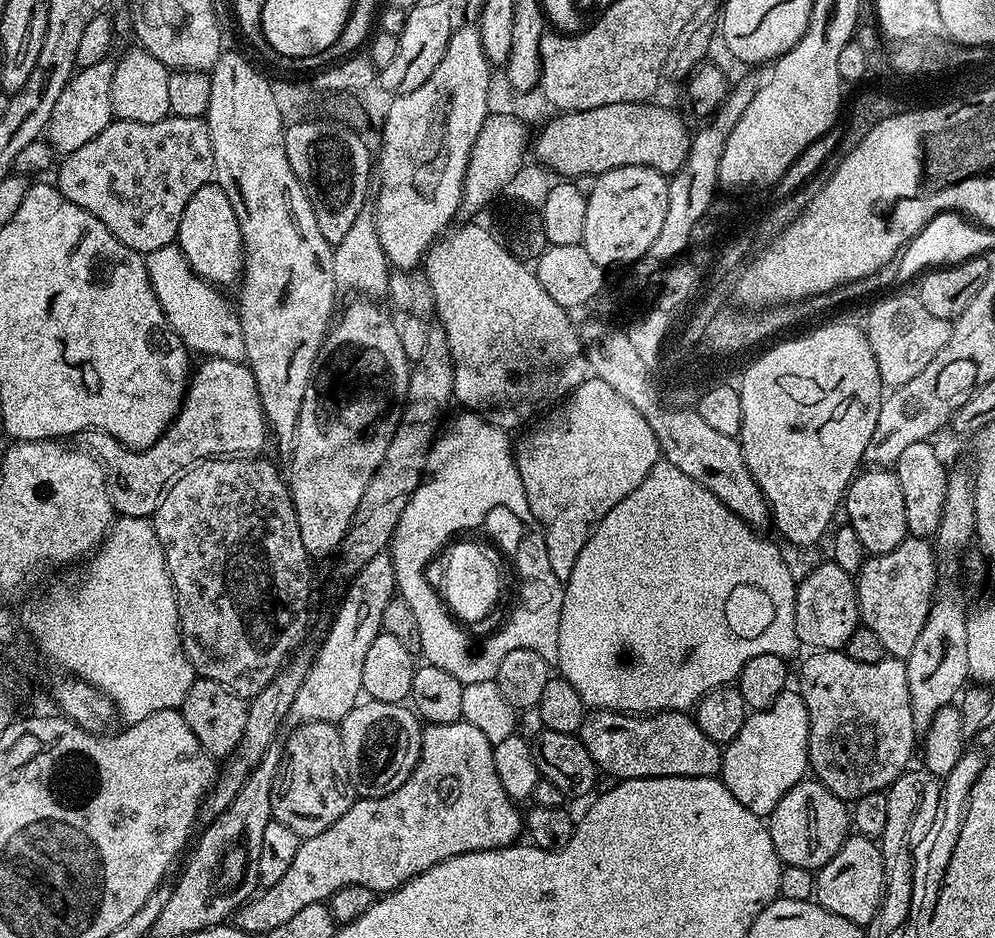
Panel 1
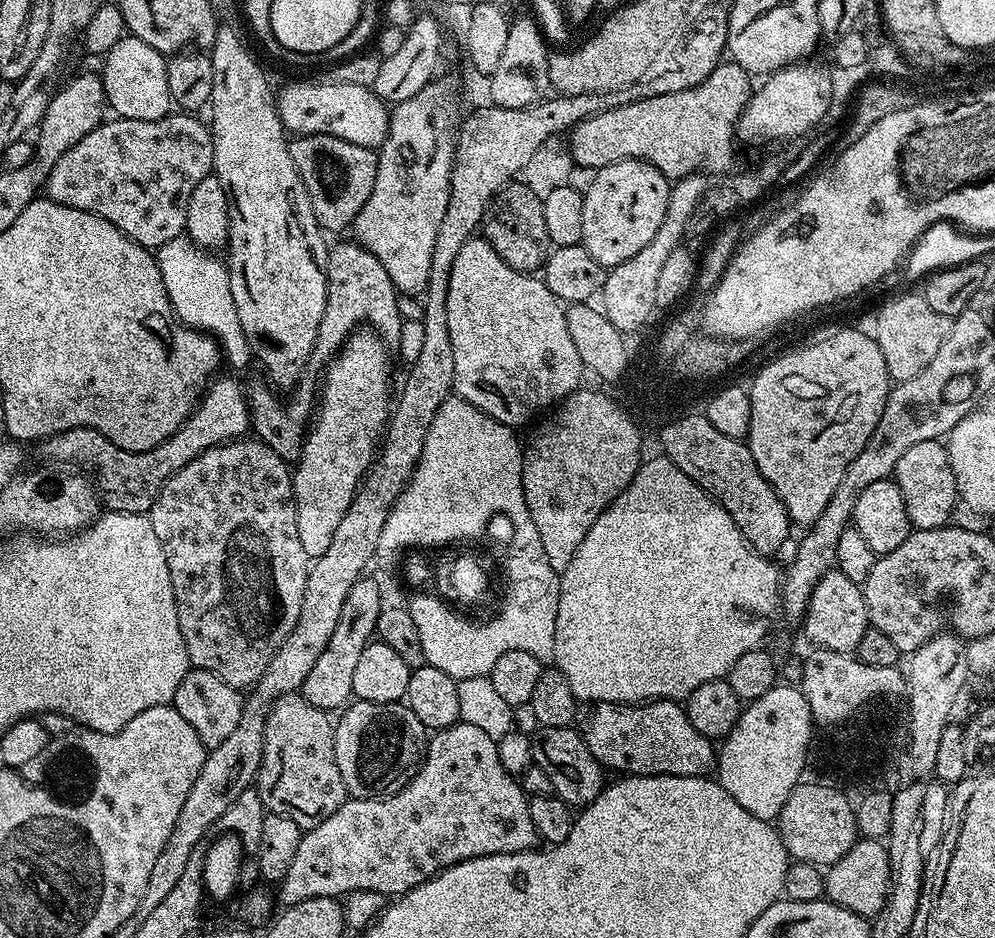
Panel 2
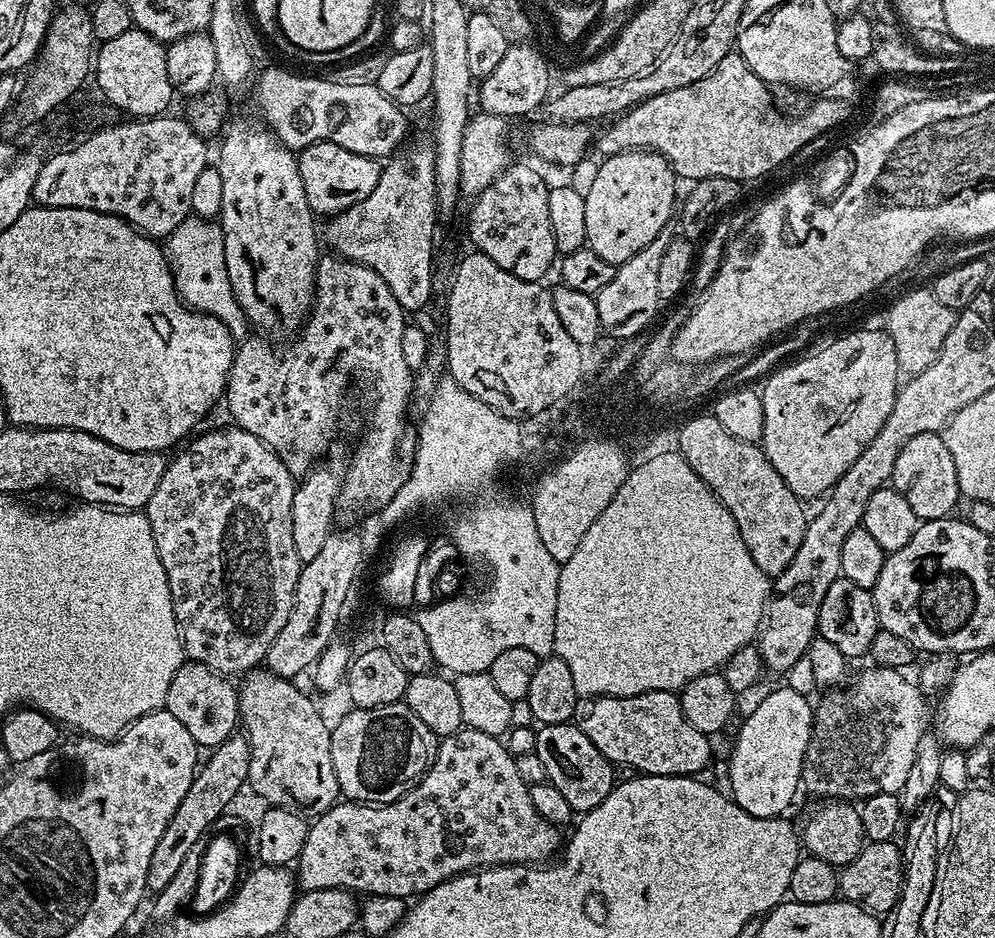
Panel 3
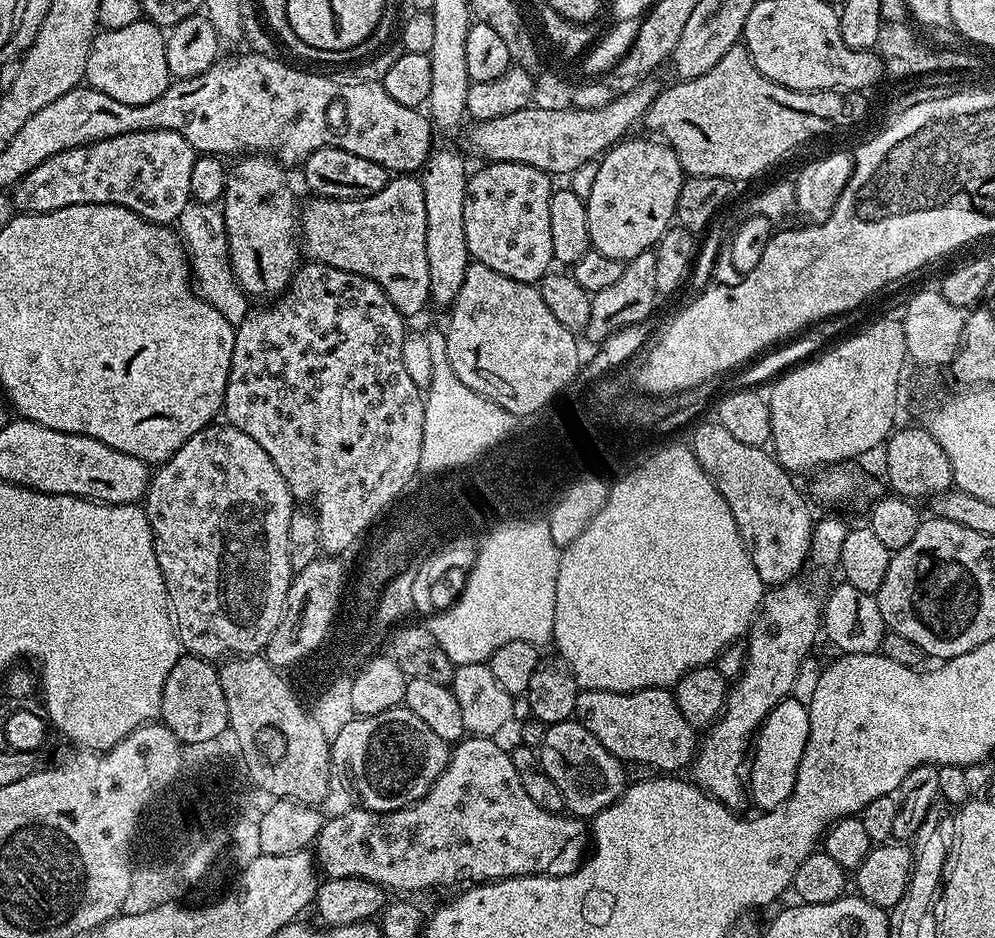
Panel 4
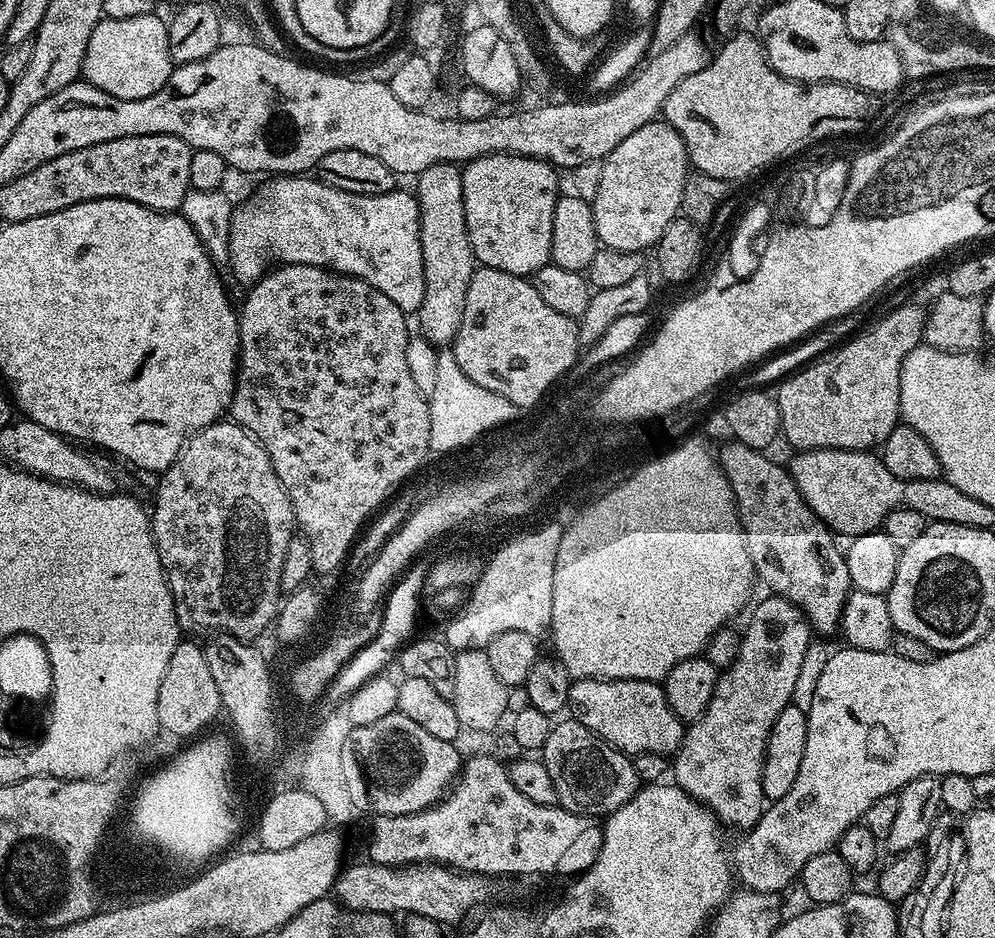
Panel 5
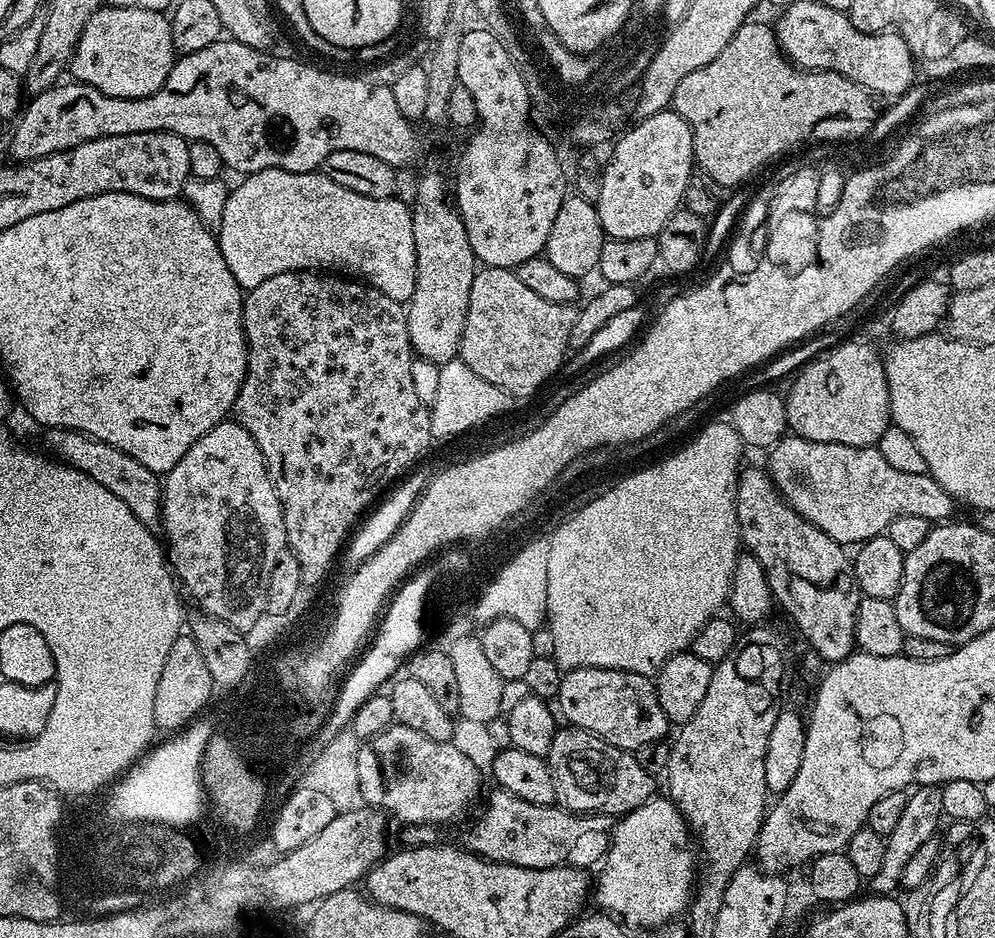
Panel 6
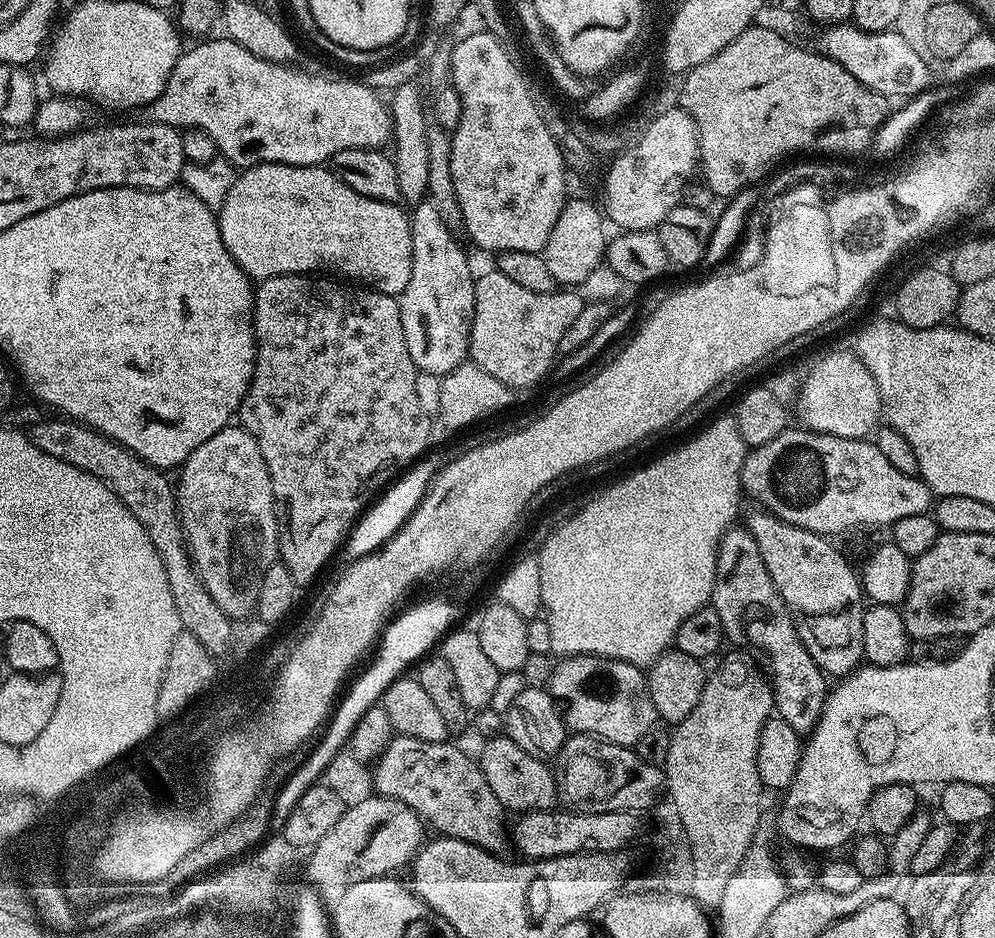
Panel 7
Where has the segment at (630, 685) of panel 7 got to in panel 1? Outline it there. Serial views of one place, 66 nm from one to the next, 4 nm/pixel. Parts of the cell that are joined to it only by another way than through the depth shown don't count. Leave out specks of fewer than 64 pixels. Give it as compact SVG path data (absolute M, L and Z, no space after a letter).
M598 708L585 715L578 733L586 746L590 758L601 773L614 775L620 780L645 780L655 776L714 776L719 777L722 766L722 748L715 744L702 730L698 730L695 719L688 712L653 712L651 714L629 714L611 712L609 708Z

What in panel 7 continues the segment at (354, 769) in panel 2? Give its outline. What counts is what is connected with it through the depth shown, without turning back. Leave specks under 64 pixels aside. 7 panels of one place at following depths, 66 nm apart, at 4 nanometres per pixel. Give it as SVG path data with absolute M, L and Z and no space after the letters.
M396 734L379 759L384 761L380 784L388 792L396 792L396 800L414 810L425 825L432 827L433 824L437 833L476 844L493 854L503 853L503 848L509 847L504 805L494 798L494 790L490 790L490 782L486 782L479 763L462 749L455 748L452 742L422 742Z

